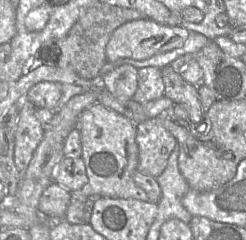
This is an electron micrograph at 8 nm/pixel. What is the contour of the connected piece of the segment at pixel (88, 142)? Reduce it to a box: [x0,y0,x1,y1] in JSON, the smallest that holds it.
[63,103,148,224]

